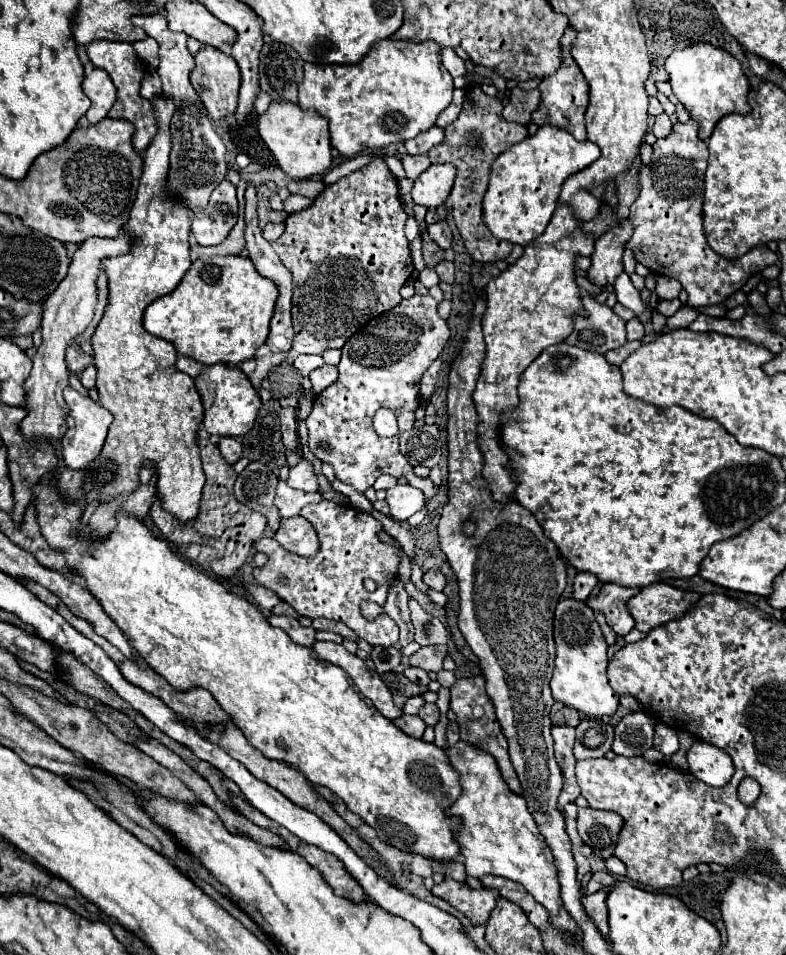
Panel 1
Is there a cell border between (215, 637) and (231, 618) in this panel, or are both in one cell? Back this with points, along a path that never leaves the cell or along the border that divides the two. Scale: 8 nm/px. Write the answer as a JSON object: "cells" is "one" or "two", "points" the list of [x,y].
{"cells":"one","points":[[222,640]]}

